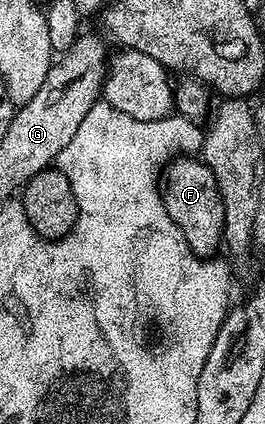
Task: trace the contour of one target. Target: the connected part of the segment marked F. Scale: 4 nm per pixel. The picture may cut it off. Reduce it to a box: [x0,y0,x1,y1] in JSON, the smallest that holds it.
[161,155,225,258]

